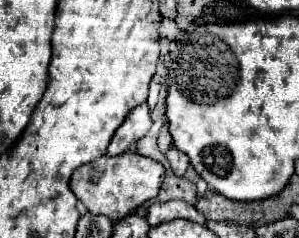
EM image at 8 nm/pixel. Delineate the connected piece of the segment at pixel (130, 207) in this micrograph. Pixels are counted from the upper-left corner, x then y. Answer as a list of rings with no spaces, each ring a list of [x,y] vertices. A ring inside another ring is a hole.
[[[125,151],[117,157],[99,157],[91,163],[85,163],[71,175],[71,191],[75,197],[89,209],[93,215],[105,215],[111,221],[119,221],[133,213],[139,205],[147,203],[159,193],[159,187],[165,179],[165,167],[149,157],[143,157],[135,151]]]

